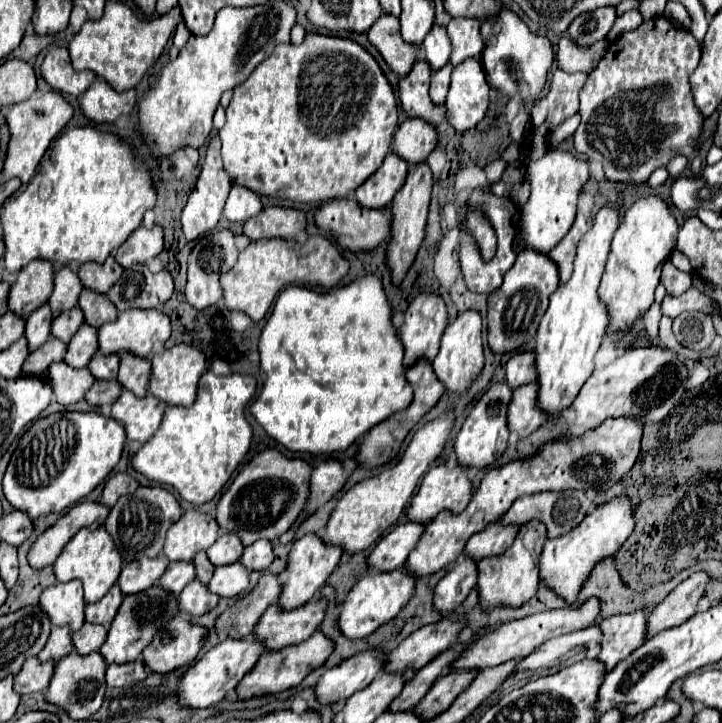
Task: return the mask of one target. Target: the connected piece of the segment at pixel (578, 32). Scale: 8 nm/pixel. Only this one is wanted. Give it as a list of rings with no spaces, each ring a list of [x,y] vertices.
[[[602,7],[602,9],[590,11],[590,13],[578,15],[570,23],[568,35],[572,37],[572,41],[576,41],[576,45],[590,47],[592,43],[606,37],[610,27],[614,25],[614,19],[616,19],[616,9],[614,7]]]

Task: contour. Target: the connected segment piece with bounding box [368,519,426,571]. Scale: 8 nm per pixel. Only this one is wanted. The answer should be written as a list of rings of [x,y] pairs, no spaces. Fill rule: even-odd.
[[[408,519],[396,525],[388,535],[384,535],[374,545],[374,551],[368,557],[368,565],[380,571],[392,571],[396,567],[404,567],[410,551],[416,547],[424,529],[426,529],[424,523],[416,523]]]

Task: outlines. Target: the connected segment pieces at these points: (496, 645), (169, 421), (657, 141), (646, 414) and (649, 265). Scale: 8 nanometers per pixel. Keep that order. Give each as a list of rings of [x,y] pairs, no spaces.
[[[588,599],[584,605],[578,607],[568,607],[568,609],[552,609],[552,611],[544,611],[544,613],[536,613],[530,617],[524,617],[520,621],[510,621],[504,625],[498,625],[496,629],[484,633],[478,641],[474,641],[462,655],[460,659],[456,659],[452,663],[452,667],[462,667],[462,669],[486,669],[486,667],[496,667],[504,661],[510,659],[518,659],[518,657],[526,657],[530,655],[534,649],[538,649],[544,641],[560,637],[564,633],[576,631],[576,629],[584,629],[588,625],[592,625],[596,619],[600,617],[600,599]]]
[[[206,371],[200,377],[198,385],[198,397],[192,407],[168,407],[164,413],[160,429],[154,433],[150,441],[142,445],[142,449],[132,457],[132,467],[140,471],[150,481],[166,483],[178,489],[178,493],[190,501],[190,503],[206,503],[210,501],[232,477],[232,473],[238,469],[246,453],[250,451],[252,443],[252,425],[246,419],[246,405],[256,393],[256,377],[254,375],[242,375],[232,373],[226,377],[218,377],[212,371]]]
[[[666,17],[650,19],[634,31],[618,37],[598,67],[588,75],[580,91],[580,127],[574,135],[574,147],[590,161],[600,161],[610,181],[642,183],[658,167],[666,167],[674,155],[684,155],[684,143],[696,145],[704,131],[704,115],[696,111],[688,77],[700,63],[700,43],[686,29],[670,23]]]
[[[658,345],[628,349],[610,365],[600,371],[594,371],[588,377],[578,397],[574,399],[576,421],[570,427],[568,437],[578,437],[586,429],[600,425],[608,417],[634,417],[642,423],[660,423],[682,399],[686,391],[686,379],[688,367],[678,359],[674,351],[662,349]]]
[[[658,195],[638,199],[624,215],[610,247],[606,271],[600,283],[600,297],[608,305],[608,331],[626,331],[638,315],[654,303],[654,289],[660,281],[660,267],[676,247],[678,223],[668,203]]]

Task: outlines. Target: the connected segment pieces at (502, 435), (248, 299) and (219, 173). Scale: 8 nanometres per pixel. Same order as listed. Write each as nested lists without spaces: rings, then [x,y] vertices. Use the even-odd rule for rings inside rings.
[[[492,381],[490,387],[486,389],[486,393],[474,403],[474,407],[470,409],[470,415],[466,417],[456,441],[454,441],[454,453],[458,457],[460,465],[466,467],[486,467],[490,463],[494,463],[502,451],[508,445],[508,403],[512,399],[512,387],[506,385],[506,381]]]
[[[312,235],[304,245],[284,239],[258,239],[248,243],[248,247],[240,253],[238,263],[220,277],[220,285],[224,289],[228,309],[244,311],[254,321],[260,321],[284,287],[294,283],[318,283],[330,289],[348,273],[348,267],[350,263],[344,255],[324,235]]]
[[[212,135],[210,141],[208,141],[208,151],[206,151],[206,157],[204,157],[204,163],[202,163],[202,171],[200,171],[198,181],[196,181],[196,185],[194,185],[190,197],[188,197],[188,203],[182,211],[182,229],[184,229],[184,235],[186,235],[188,241],[206,235],[208,231],[212,231],[218,225],[230,187],[232,187],[232,181],[226,175],[226,171],[222,169],[220,139],[218,139],[218,135]]]

